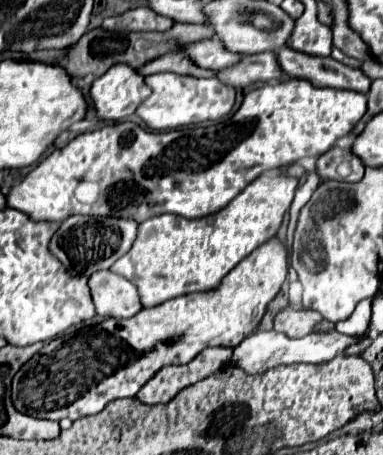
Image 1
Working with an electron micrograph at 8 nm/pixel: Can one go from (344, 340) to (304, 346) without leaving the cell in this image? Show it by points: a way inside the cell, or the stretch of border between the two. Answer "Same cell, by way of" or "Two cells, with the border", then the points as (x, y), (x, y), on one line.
Same cell, by way of (333, 347)

